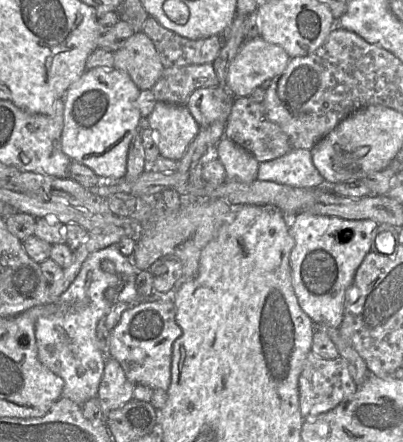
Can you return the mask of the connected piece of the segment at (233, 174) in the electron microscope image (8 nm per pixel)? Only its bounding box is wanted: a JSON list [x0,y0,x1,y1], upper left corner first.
[216,137,259,183]

